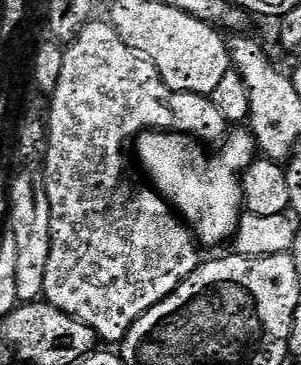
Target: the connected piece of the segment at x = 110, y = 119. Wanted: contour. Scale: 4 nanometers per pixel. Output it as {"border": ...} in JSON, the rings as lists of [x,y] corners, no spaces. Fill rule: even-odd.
{"border":[[[93,20],[80,32],[76,38],[64,49],[64,63],[61,64],[61,76],[57,82],[54,94],[50,95],[51,117],[48,120],[48,152],[45,165],[41,173],[43,183],[49,196],[49,212],[51,213],[51,247],[49,248],[49,265],[45,267],[45,284],[43,285],[43,298],[49,304],[61,308],[70,318],[81,320],[95,329],[96,335],[107,342],[122,343],[130,328],[136,320],[149,308],[156,306],[162,298],[168,298],[189,275],[201,265],[201,247],[191,229],[182,217],[173,209],[170,202],[162,194],[154,189],[138,190],[135,186],[123,186],[123,149],[132,140],[138,139],[139,135],[148,130],[165,130],[177,134],[190,134],[192,138],[204,143],[222,143],[229,133],[229,123],[221,112],[217,112],[217,104],[211,102],[210,97],[205,94],[190,94],[189,92],[177,92],[171,90],[161,80],[157,68],[148,58],[142,58],[117,32],[111,27],[110,21]],[[111,270],[123,270],[123,290],[107,290],[107,277]]]}

